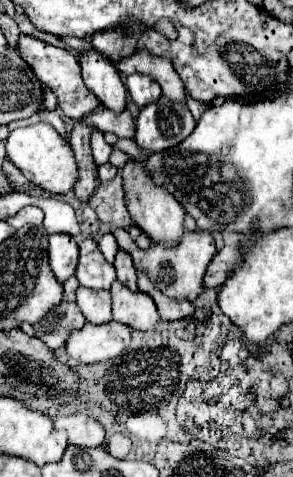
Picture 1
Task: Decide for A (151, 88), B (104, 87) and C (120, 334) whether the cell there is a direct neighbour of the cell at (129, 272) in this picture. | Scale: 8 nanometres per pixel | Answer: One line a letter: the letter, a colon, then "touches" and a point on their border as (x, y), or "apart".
A: apart
B: apart
C: apart

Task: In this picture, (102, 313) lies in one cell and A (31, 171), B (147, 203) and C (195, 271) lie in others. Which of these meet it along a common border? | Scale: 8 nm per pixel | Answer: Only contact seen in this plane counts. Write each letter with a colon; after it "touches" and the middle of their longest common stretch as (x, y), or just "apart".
A: apart
B: apart
C: apart

